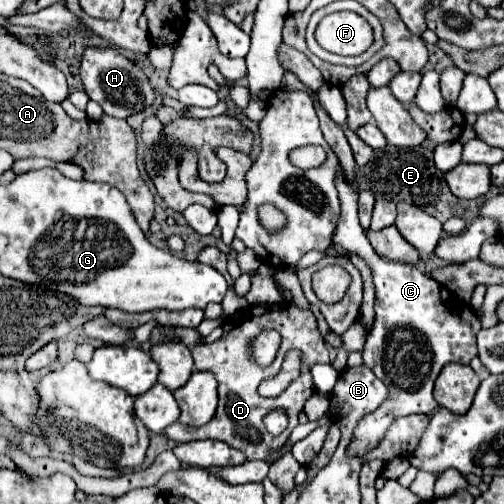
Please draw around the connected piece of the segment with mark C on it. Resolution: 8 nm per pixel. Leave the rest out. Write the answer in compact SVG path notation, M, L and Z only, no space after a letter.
M338 170L336 188L340 198L340 216L338 228L332 236L332 246L344 248L346 254L362 256L362 260L366 260L372 270L372 280L376 288L376 320L370 336L366 338L362 356L364 364L382 382L386 382L390 390L388 402L384 402L376 412L366 414L354 428L354 436L348 446L348 456L354 458L374 450L384 440L386 430L396 418L410 414L430 414L438 408L438 402L432 396L434 380L438 378L444 364L470 364L470 360L478 356L476 332L480 330L480 320L442 284L428 278L420 266L380 258L370 246L358 222L358 188L344 178L342 170Z

